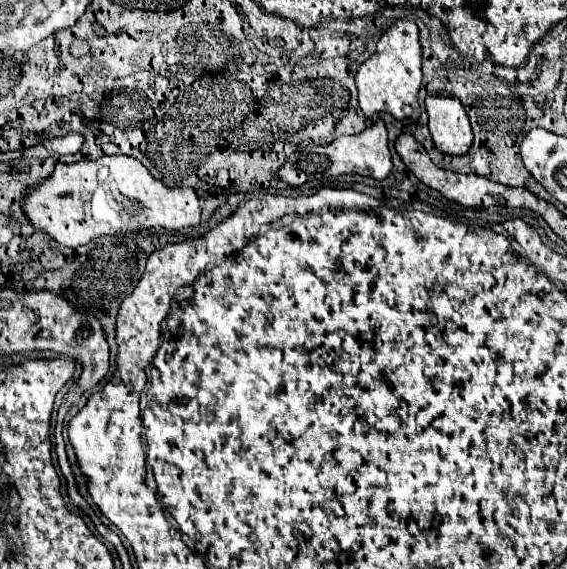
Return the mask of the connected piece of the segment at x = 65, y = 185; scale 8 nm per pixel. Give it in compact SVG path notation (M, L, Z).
M130 155L100 157L96 161L78 161L70 165L58 163L50 181L32 189L26 197L26 215L36 229L42 229L54 237L60 245L82 247L102 235L122 235L142 229L162 227L162 229L182 229L200 223L200 199L192 187L166 187L162 181L154 179L150 171Z

